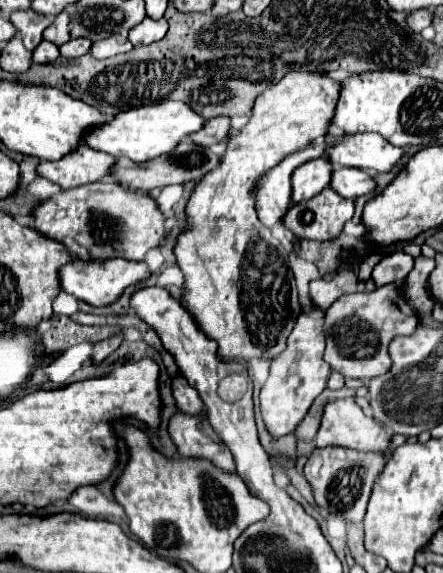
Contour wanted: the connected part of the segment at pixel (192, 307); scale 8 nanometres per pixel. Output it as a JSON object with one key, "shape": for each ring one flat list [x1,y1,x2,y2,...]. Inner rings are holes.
{"shape":[[292,71,280,79,274,87,268,87,256,97,252,115,238,135,228,135,226,153,220,163,208,171,192,189,186,203,186,227,176,239,174,255,178,267,184,273,184,293,182,307,194,317,202,333,218,343,218,357,222,361,250,361,250,359,274,359,284,351,286,339,300,315,298,289,294,273,288,265,288,255,282,245,274,245,274,237,268,227,264,227,254,209,254,199,250,195,252,183,268,169,272,169,284,155,308,147,314,139,328,131,328,121,336,107,340,83,328,75,308,75,306,71]]}

